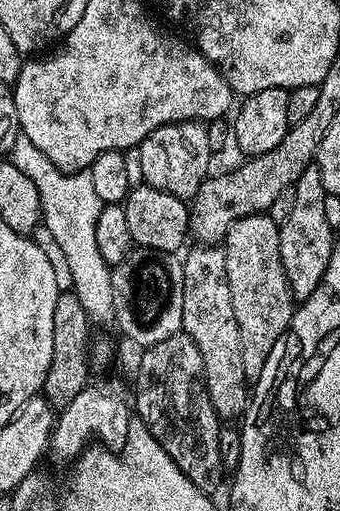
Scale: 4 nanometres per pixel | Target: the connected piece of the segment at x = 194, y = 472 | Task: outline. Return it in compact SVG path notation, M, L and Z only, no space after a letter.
M184 331L171 335L144 350L137 365L135 413L151 431L163 451L195 483L197 489L213 495L221 485L223 470L219 459L219 435L223 428L205 386L203 355Z

